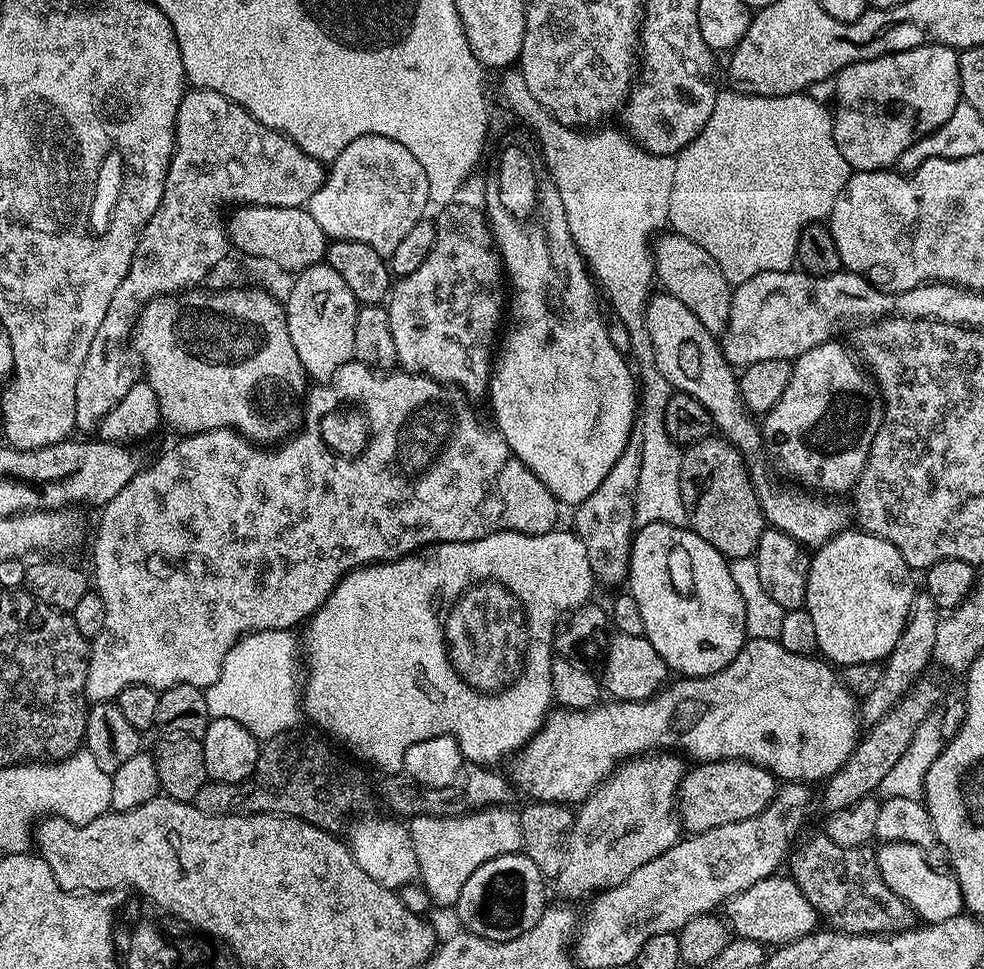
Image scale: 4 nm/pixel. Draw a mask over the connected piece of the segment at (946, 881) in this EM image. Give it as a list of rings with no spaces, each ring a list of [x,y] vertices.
[[[906,842],[881,843],[875,849],[878,870],[882,874],[882,882],[912,907],[917,917],[921,916],[924,924],[937,924],[946,922],[946,918],[954,918],[965,911],[962,890],[955,876],[947,871],[939,872],[928,865],[925,849],[907,844]]]

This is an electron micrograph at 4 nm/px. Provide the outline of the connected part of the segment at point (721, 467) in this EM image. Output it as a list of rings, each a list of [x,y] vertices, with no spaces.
[[[709,438],[687,445],[680,457],[680,489],[688,515],[687,527],[706,542],[710,542],[710,546],[714,546],[714,550],[721,552],[729,561],[746,558],[755,553],[758,538],[762,538],[766,527],[764,511],[746,458],[731,442],[723,438]]]

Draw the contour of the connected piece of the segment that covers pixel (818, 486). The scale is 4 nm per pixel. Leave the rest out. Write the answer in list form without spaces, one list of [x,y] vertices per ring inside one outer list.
[[[834,338],[825,340],[814,350],[806,350],[806,354],[791,361],[790,382],[782,398],[778,398],[776,405],[762,416],[766,452],[772,455],[773,462],[786,475],[793,476],[788,478],[816,494],[848,494],[855,489],[856,480],[866,466],[870,446],[884,417],[884,400],[880,397],[875,380],[861,367],[851,351],[837,342]]]

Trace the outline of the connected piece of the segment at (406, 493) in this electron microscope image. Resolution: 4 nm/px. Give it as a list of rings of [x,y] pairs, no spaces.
[[[354,358],[346,366],[342,366],[336,371],[340,375],[340,384],[336,384],[336,388],[340,388],[340,392],[336,392],[336,400],[344,399],[344,396],[348,396],[348,392],[356,392],[356,388],[348,388],[348,376],[352,376],[352,380],[356,380],[356,372],[360,372],[360,376],[368,376],[368,384],[360,384],[360,392],[364,392],[364,388],[368,388],[368,416],[366,417],[370,422],[370,430],[366,434],[368,445],[365,446],[364,453],[361,456],[354,457],[353,460],[347,460],[347,456],[344,454],[336,455],[336,492],[334,494],[324,488],[324,482],[322,482],[322,486],[318,486],[320,482],[314,480],[314,472],[308,470],[308,444],[306,442],[310,438],[304,438],[303,430],[297,431],[275,446],[264,447],[246,439],[238,432],[233,432],[231,428],[219,428],[218,430],[210,430],[209,432],[193,432],[185,435],[183,438],[177,439],[180,441],[173,448],[166,449],[149,468],[148,465],[141,467],[140,471],[134,474],[134,478],[130,478],[130,482],[126,482],[126,486],[122,486],[122,491],[119,494],[114,494],[114,498],[110,498],[110,502],[99,509],[100,525],[96,528],[96,541],[92,544],[92,568],[90,567],[90,572],[94,577],[94,591],[99,594],[103,604],[106,606],[108,624],[102,630],[102,634],[98,634],[90,641],[88,673],[86,674],[86,686],[84,687],[84,695],[89,701],[115,701],[116,696],[122,694],[122,690],[126,690],[126,686],[130,686],[131,684],[145,684],[157,690],[163,690],[175,684],[189,684],[190,686],[198,686],[203,689],[209,688],[211,684],[218,682],[218,674],[222,674],[222,662],[226,658],[228,651],[234,647],[240,637],[247,636],[250,632],[261,632],[267,628],[270,630],[282,630],[283,628],[292,630],[295,629],[295,624],[301,623],[300,625],[303,625],[305,621],[311,618],[324,605],[326,598],[336,589],[336,583],[347,572],[353,572],[355,568],[362,568],[366,564],[384,564],[387,560],[396,560],[399,556],[409,556],[411,552],[419,552],[420,549],[426,548],[430,544],[449,544],[450,542],[477,540],[478,538],[486,538],[495,532],[521,532],[522,534],[537,536],[538,534],[546,534],[547,532],[553,531],[557,527],[556,519],[559,518],[560,511],[562,511],[560,501],[556,500],[554,494],[542,484],[540,479],[513,454],[510,446],[506,446],[502,434],[497,432],[495,427],[488,425],[487,428],[480,421],[479,414],[472,409],[473,401],[464,391],[447,384],[439,384],[438,381],[431,380],[430,377],[423,374],[413,374],[403,370],[373,370]]]

